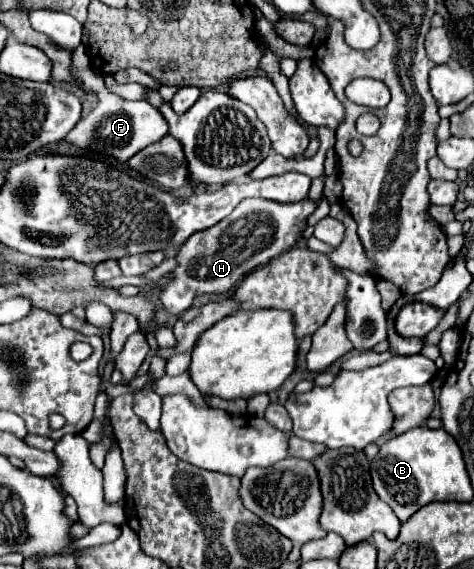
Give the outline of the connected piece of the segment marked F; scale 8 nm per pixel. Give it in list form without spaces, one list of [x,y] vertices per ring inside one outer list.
[[[80,45],[73,52],[71,72],[77,79],[93,88],[98,97],[97,107],[85,119],[81,119],[77,123],[77,127],[73,127],[73,131],[69,131],[69,135],[65,137],[69,143],[77,145],[79,151],[91,149],[91,151],[111,155],[119,161],[127,161],[137,151],[149,147],[151,143],[157,143],[161,137],[165,137],[169,133],[165,117],[161,115],[159,109],[149,105],[147,101],[127,101],[127,99],[107,91],[101,81],[103,80],[102,73],[92,68],[91,58],[84,45]]]

